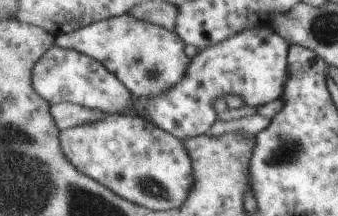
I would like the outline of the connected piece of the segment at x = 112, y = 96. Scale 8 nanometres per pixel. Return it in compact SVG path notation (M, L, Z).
M53 46L37 62L33 70L33 81L36 90L53 106L58 103L71 102L101 110L105 115L134 115L134 110L130 109L133 95L129 88L103 63L76 49Z

